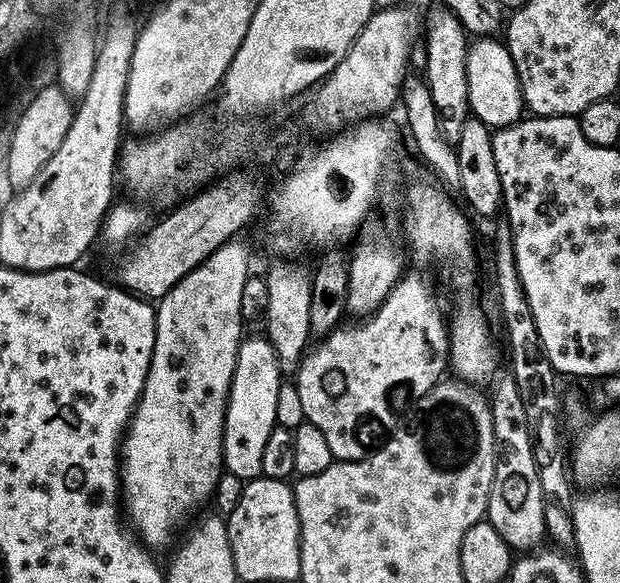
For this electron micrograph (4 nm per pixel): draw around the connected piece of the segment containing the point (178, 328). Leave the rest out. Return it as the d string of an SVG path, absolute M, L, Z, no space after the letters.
M233 239L228 244L218 247L205 259L200 266L190 275L186 275L165 297L159 298L155 306L156 311L156 338L154 339L154 355L150 359L150 371L146 375L146 383L142 387L140 401L136 408L132 410L132 420L128 422L127 430L124 434L122 448L118 458L118 472L120 474L120 484L122 486L122 509L126 514L126 521L134 530L135 536L149 550L157 551L163 545L168 545L172 541L172 536L176 533L176 524L184 521L195 509L200 509L205 504L209 504L212 492L216 489L216 484L224 469L224 416L228 406L228 392L232 386L232 376L234 367L238 359L240 342L244 329L244 284L248 281L248 249L240 242L240 239Z

